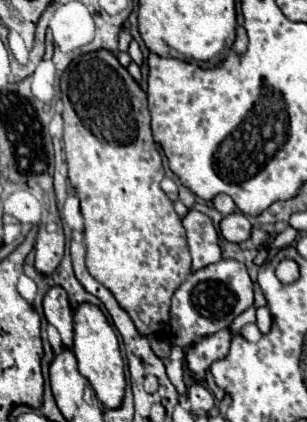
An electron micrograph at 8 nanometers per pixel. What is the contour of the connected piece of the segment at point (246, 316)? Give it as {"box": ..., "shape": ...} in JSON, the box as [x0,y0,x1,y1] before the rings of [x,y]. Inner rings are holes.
{"box":[228,306,256,332],"shape":[[[252,306],[252,308],[248,308],[248,310],[244,310],[230,326],[228,326],[228,330],[230,332],[236,332],[236,330],[240,330],[244,324],[248,324],[248,322],[254,322],[256,320],[256,308]]]}

